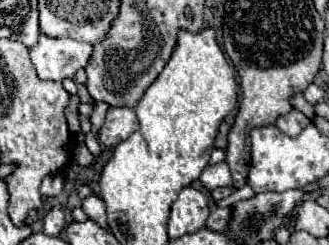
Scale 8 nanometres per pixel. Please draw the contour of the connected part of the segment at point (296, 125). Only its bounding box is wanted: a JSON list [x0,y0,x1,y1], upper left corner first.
[275,110,309,136]

